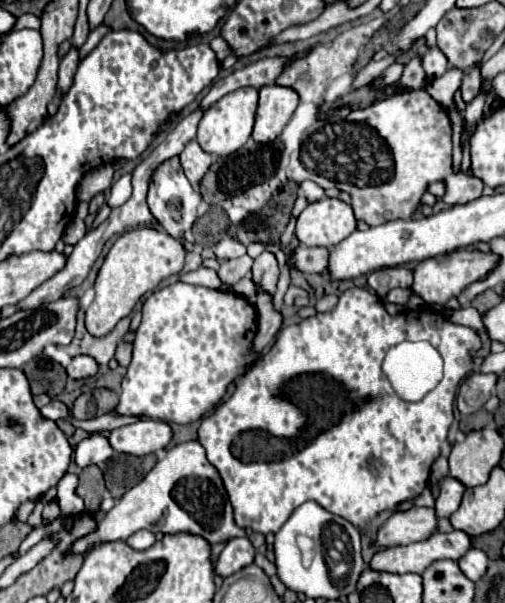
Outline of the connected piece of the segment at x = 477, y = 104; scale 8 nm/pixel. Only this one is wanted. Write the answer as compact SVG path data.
M479 93L479 97L475 97L467 107L465 107L465 111L463 111L463 115L465 115L465 121L467 121L467 129L465 129L465 133L463 133L463 141L465 141L465 137L467 137L467 131L469 131L469 127L473 125L473 123L477 123L481 117L483 117L483 105L485 105L485 93Z

